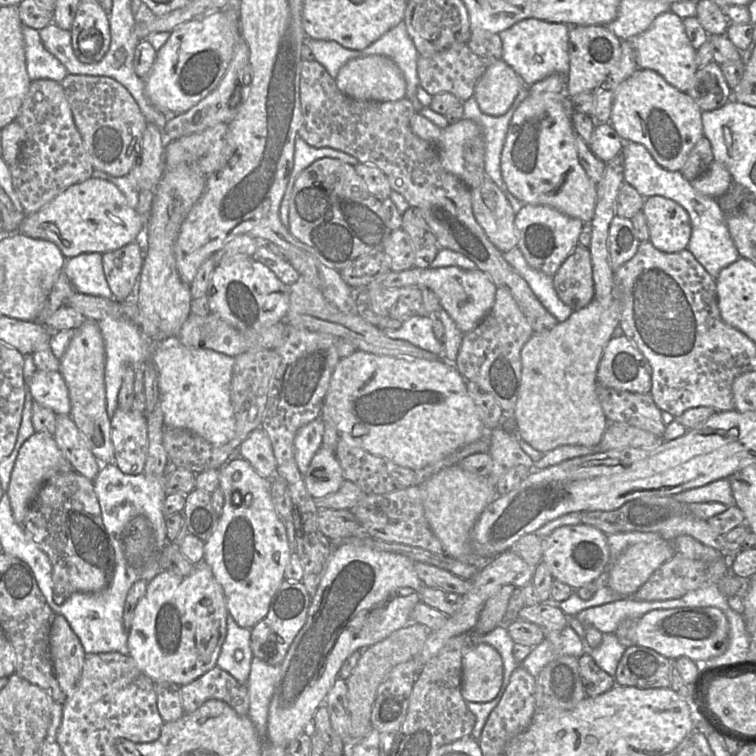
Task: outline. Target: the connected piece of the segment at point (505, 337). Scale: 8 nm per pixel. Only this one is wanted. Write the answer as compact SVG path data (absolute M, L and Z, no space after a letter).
M497 288L488 315L475 329L463 335L454 366L466 381L474 382L491 394L505 413L513 413L521 379L521 350L533 333L511 294Z

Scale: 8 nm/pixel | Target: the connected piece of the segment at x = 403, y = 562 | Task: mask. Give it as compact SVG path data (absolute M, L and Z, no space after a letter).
M351 544L336 546L317 590L311 597L306 622L280 665L280 679L269 705L266 741L272 745L288 747L295 738L308 731L314 713L324 704L343 662L355 651L363 651L412 622L412 611L421 601L419 591L423 586L414 565L414 561L400 554Z

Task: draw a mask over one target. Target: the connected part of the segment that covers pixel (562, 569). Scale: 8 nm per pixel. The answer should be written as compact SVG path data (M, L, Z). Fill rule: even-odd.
M579 523L554 529L542 539L542 561L554 579L578 589L594 581L604 570L609 558L606 535L599 529Z

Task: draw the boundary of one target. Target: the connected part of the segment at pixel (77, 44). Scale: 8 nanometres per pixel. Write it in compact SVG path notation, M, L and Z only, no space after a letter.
M80 1L70 34L74 54L81 62L100 61L111 43L108 13L98 1Z

